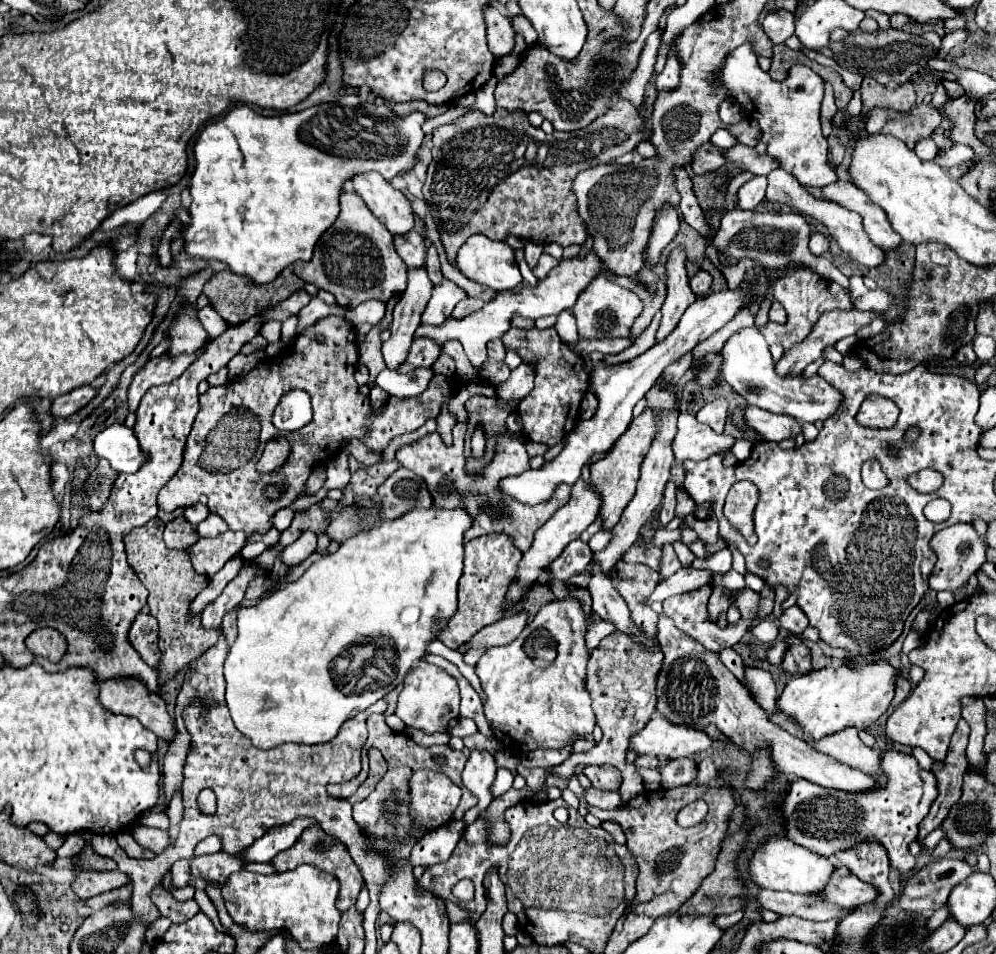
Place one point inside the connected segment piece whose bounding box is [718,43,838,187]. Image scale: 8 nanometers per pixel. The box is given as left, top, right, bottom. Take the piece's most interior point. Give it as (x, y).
(788, 112)

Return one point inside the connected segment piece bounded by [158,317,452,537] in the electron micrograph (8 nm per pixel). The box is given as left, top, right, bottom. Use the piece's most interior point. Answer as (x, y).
(325, 369)

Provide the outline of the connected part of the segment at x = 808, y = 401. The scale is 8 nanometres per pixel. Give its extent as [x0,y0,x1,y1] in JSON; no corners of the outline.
[722,327,842,423]

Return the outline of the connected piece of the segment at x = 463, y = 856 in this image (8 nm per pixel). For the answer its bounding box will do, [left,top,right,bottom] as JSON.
[418,815,510,915]

